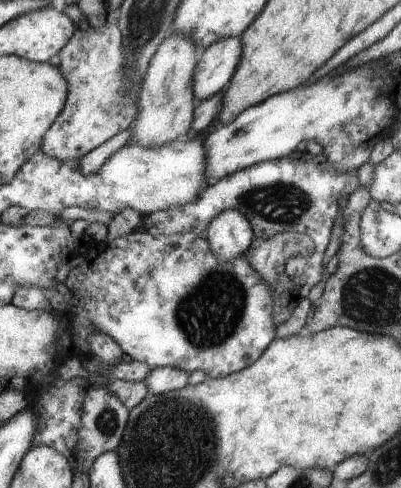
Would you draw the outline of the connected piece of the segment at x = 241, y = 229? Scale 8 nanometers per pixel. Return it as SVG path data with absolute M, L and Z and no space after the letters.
M235 209L218 214L204 233L211 250L224 263L243 256L256 236L248 218Z

